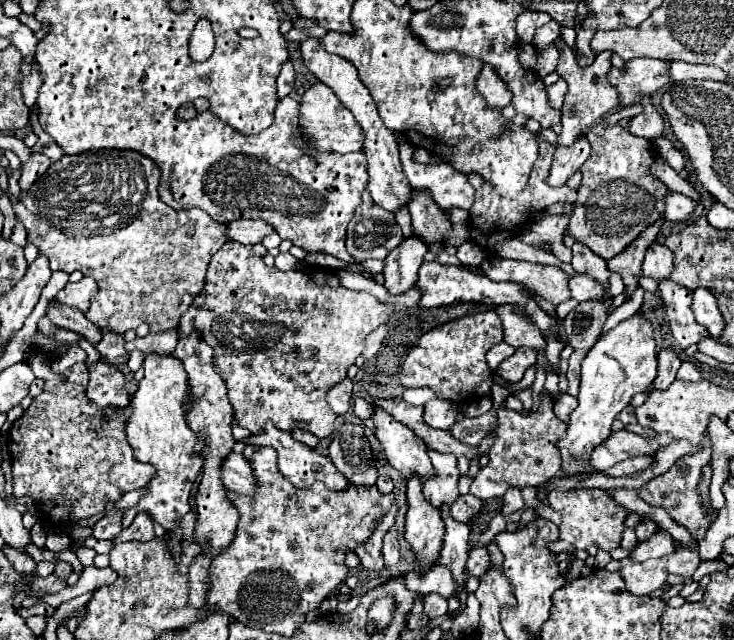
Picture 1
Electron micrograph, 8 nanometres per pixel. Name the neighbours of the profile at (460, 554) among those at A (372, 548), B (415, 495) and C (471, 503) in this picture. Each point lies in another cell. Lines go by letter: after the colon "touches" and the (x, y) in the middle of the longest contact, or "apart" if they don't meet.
A: apart
B: touches (444, 532)
C: touches (454, 516)

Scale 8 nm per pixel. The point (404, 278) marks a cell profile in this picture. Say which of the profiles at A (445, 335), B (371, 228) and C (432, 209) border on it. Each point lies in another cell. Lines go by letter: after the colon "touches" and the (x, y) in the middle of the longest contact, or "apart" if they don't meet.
A: apart
B: touches (392, 249)
C: touches (421, 238)

